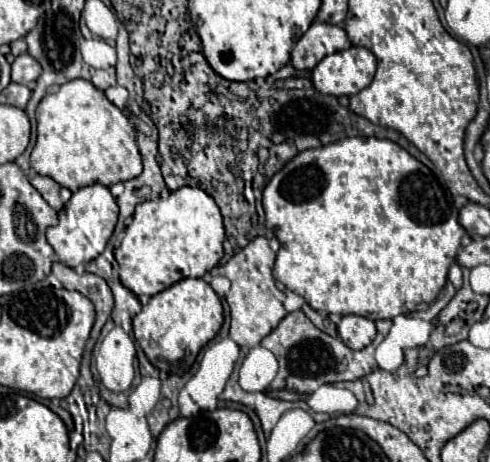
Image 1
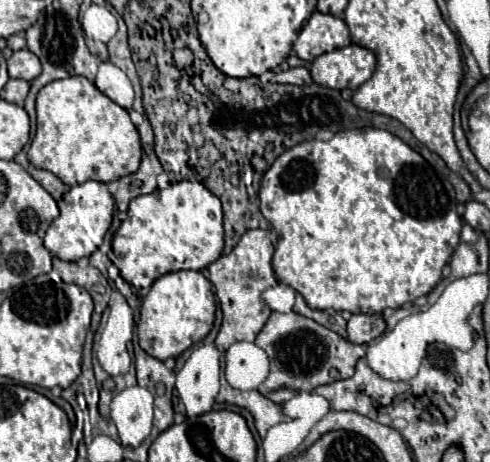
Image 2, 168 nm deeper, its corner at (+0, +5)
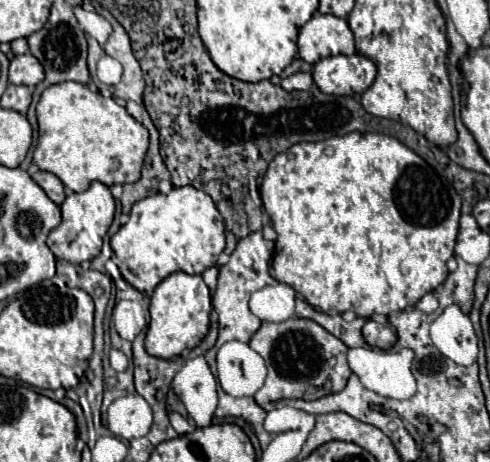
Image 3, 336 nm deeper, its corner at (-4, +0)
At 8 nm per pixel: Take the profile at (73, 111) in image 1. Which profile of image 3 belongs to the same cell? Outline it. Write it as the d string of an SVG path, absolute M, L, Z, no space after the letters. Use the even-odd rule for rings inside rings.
M62 82L44 90L36 114L40 136L34 148L34 164L56 174L66 188L84 192L92 182L112 186L140 178L148 150L148 130L114 98L104 98L78 82Z

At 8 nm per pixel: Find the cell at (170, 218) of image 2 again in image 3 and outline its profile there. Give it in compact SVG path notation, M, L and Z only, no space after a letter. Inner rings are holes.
M194 186L172 188L168 194L152 194L136 202L130 210L128 222L110 238L110 246L116 254L117 264L124 280L132 284L142 294L152 294L154 288L172 272L186 272L186 274L202 274L206 268L214 266L218 256L224 250L224 218L214 206L212 198L204 190L196 190Z

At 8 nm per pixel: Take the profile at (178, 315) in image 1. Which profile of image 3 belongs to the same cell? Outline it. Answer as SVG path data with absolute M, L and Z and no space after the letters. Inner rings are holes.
M184 272L170 274L156 286L150 302L150 324L146 332L146 350L156 358L180 356L184 348L194 348L208 332L210 324L210 290L202 276L190 276Z

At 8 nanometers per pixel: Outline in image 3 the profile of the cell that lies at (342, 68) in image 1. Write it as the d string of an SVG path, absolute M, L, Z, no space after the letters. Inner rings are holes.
M360 54L328 56L314 64L314 84L324 94L362 94L376 78L376 64Z

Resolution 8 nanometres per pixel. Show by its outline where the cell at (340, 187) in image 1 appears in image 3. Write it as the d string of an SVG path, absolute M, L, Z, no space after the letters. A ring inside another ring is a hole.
M352 132L346 136L334 136L322 142L300 142L294 144L288 152L278 154L260 184L260 198L264 202L264 208L272 220L272 228L276 230L276 250L270 264L270 274L278 282L288 282L298 294L306 298L306 302L314 308L320 308L326 314L342 314L346 310L356 312L358 316L370 318L374 314L392 314L406 310L414 306L426 292L432 292L438 288L446 276L448 268L446 262L454 256L454 244L458 236L458 220L460 220L460 200L452 200L444 182L436 174L436 170L422 160L416 152L412 152L408 146L398 142L392 136L376 134L376 132Z

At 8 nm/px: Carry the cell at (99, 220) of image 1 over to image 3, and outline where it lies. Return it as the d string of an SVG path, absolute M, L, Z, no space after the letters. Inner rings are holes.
M92 182L92 186L84 192L68 192L66 200L62 202L62 222L48 234L48 248L56 258L68 260L72 264L82 264L84 260L92 260L100 254L102 238L108 232L108 226L114 218L114 198L110 188Z

